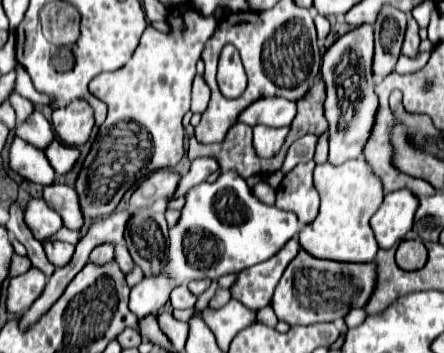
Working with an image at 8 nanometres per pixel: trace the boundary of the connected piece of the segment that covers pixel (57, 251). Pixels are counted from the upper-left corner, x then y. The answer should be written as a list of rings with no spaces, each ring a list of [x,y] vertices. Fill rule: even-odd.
[[[44,242],[44,252],[54,266],[64,266],[74,254],[74,246],[66,242]]]

